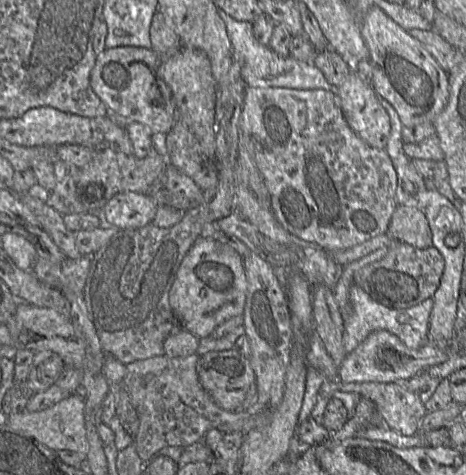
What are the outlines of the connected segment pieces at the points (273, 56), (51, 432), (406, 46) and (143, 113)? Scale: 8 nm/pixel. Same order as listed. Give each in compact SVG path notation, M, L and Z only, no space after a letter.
M218 9L223 19L228 36L233 47L233 61L239 63L241 75L247 87L279 87L297 90L327 90L336 89L328 83L323 73L311 62L300 61L293 57L281 57L269 45L257 41L251 22L237 21L223 10Z
M71 393L68 397L41 411L27 412L23 410L5 416L1 422L6 422L12 428L27 433L54 451L72 450L84 456L88 451L83 393Z
M378 6L369 9L360 31L370 52L372 87L377 96L394 107L404 126L434 123L449 99L448 73L417 39Z
M121 46L121 47L115 47L111 49L105 49L104 52L98 57L96 64L94 68L91 71L91 86L94 90L94 92L97 94L97 96L105 103L107 108L110 111L110 115L115 119L117 124L123 127L127 127L129 123L131 122L139 122L144 124L148 130L152 133L153 136L153 143L154 143L154 137L159 138L160 136L165 136L174 124L177 121L177 107L175 100L173 98L173 94L169 86L164 82L160 75L160 66L161 58L160 56L151 48L143 48L143 47L135 47L135 46Z

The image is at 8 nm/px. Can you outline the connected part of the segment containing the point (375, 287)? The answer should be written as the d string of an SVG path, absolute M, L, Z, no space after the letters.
M394 241L385 257L355 272L353 282L384 306L404 309L432 298L439 287L444 267L444 258L434 246L417 248Z

